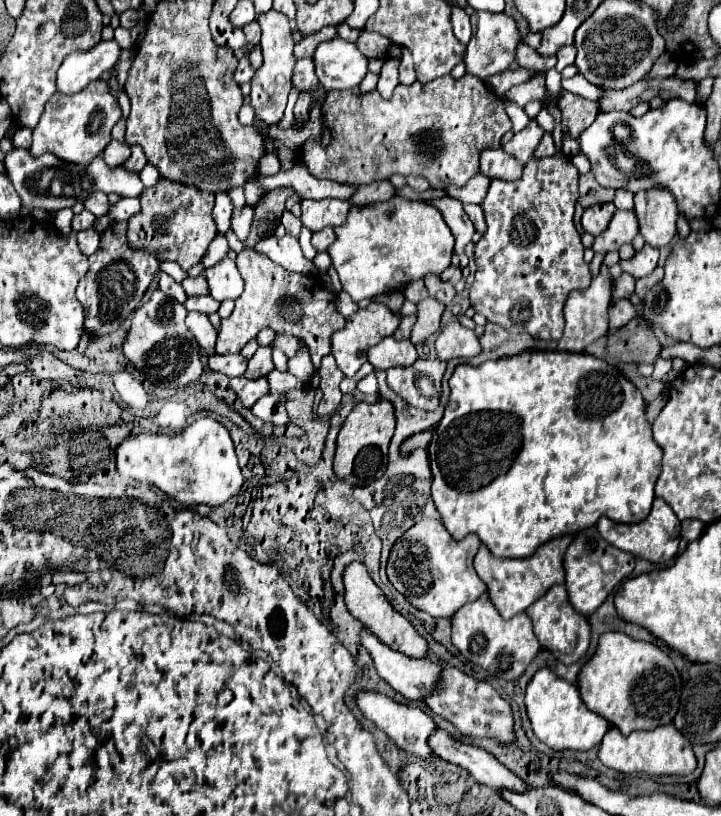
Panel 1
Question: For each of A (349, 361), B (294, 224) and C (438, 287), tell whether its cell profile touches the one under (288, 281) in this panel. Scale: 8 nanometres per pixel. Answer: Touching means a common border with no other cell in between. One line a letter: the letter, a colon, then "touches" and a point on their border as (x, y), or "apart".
A: touches (334, 333)
B: apart
C: apart

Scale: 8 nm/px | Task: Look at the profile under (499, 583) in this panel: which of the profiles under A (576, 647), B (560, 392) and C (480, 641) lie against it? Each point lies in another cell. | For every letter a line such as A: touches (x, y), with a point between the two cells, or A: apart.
A: touches (543, 595)
B: touches (528, 555)
C: touches (499, 612)

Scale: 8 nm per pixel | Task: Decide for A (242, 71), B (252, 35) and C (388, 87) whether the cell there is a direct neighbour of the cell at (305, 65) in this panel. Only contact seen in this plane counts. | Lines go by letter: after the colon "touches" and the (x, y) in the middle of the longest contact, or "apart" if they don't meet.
A: apart
B: apart
C: apart

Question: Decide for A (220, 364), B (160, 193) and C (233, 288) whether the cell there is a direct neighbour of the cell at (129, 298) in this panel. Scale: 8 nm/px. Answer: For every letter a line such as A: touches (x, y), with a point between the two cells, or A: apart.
A: apart
B: touches (139, 248)
C: apart

